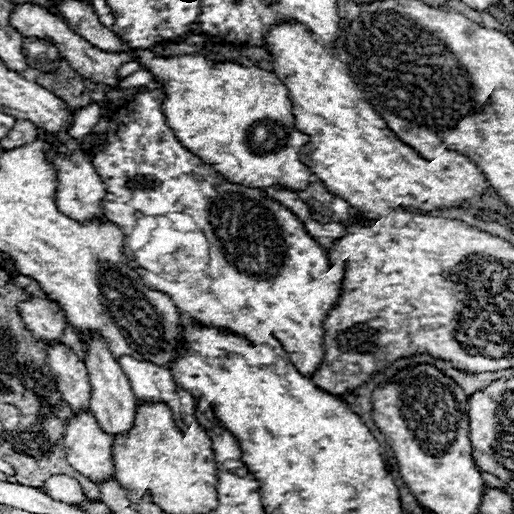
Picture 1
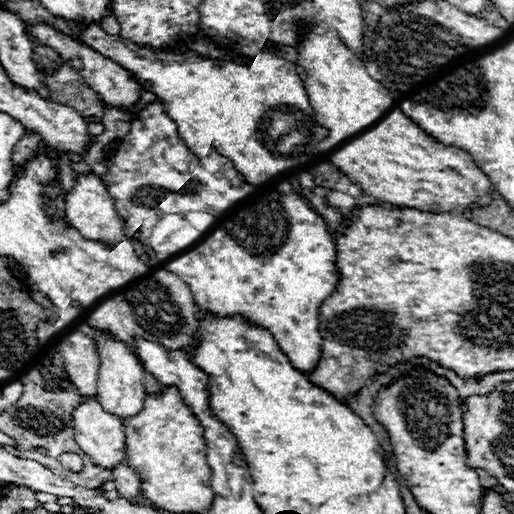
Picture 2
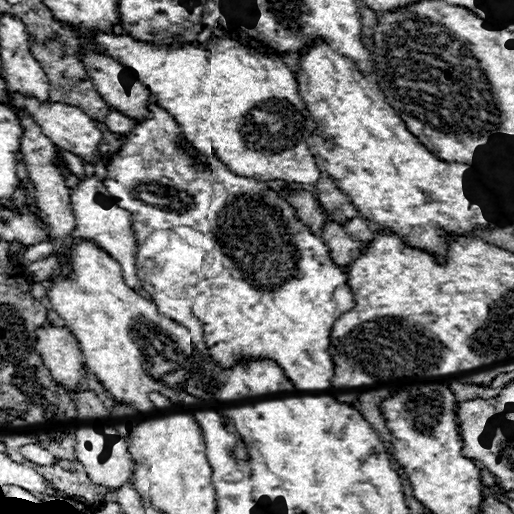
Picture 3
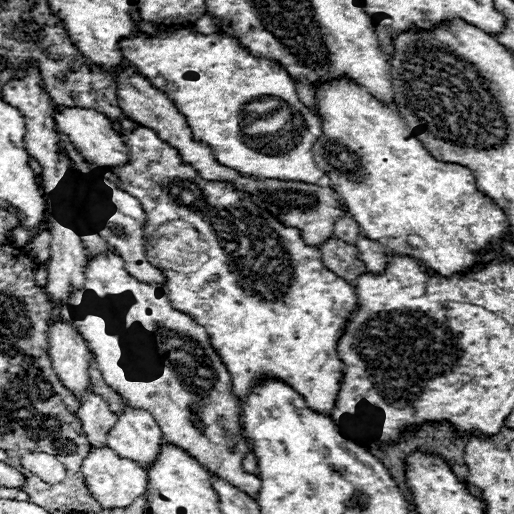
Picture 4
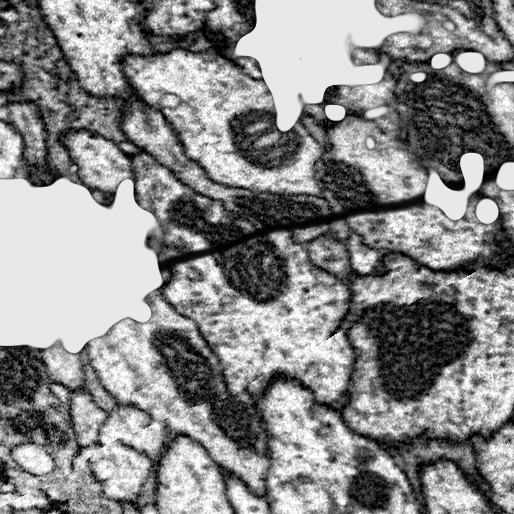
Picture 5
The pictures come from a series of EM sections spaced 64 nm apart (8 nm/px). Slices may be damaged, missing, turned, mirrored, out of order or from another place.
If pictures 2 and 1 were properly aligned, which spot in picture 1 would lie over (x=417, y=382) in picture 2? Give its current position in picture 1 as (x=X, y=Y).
(x=423, y=389)

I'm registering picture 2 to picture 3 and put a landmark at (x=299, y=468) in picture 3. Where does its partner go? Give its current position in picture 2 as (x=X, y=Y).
(x=302, y=475)

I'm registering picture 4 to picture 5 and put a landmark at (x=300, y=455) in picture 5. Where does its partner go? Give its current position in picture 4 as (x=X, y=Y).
(x=295, y=468)

